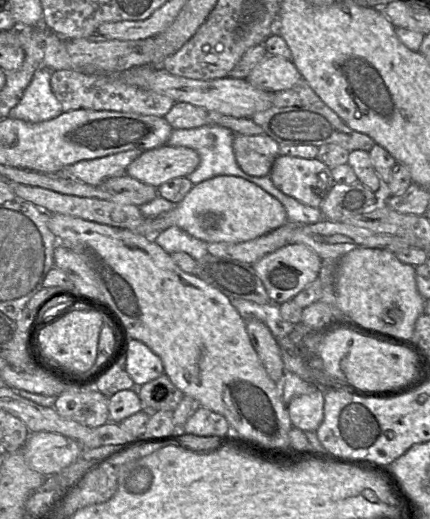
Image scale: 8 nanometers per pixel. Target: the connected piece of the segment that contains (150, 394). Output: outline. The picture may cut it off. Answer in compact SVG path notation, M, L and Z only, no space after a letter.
M164 373L160 377L137 387L138 395L143 403L143 410L150 407L155 411L172 411L177 408L184 397Z

